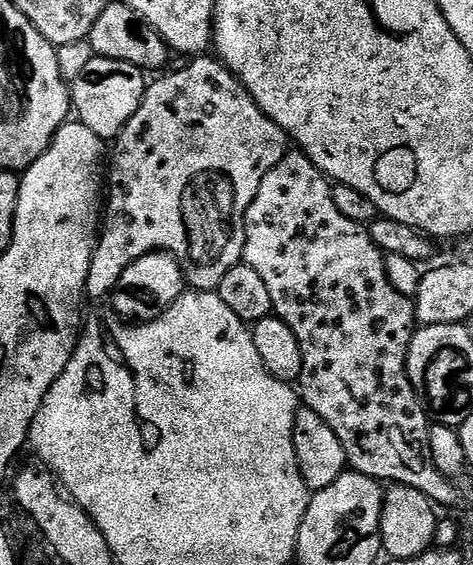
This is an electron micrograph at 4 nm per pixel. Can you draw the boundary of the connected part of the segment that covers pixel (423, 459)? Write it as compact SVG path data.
M285 153L283 160L279 160L279 164L275 164L275 168L271 168L271 172L267 172L267 176L263 176L263 184L245 213L243 262L244 265L255 268L255 272L259 272L259 276L263 276L263 280L267 284L267 292L271 292L273 314L282 318L287 324L287 328L291 328L291 332L295 332L295 340L299 340L299 348L303 352L303 372L299 379L299 394L304 405L319 416L323 416L323 420L327 420L327 424L331 424L331 432L335 432L335 436L339 436L339 444L343 444L346 463L356 473L378 479L385 484L415 488L419 492L423 492L423 496L427 496L438 507L453 506L457 502L457 486L453 483L456 481L452 477L440 474L433 466L433 460L430 457L429 427L431 424L428 413L414 392L406 368L409 346L415 333L415 302L410 295L400 294L389 283L389 278L385 275L385 259L386 255L382 254L377 245L373 243L373 237L369 234L368 229L362 223L347 220L347 216L343 216L343 212L339 212L339 208L335 208L330 179L322 174L321 169L306 154Z

